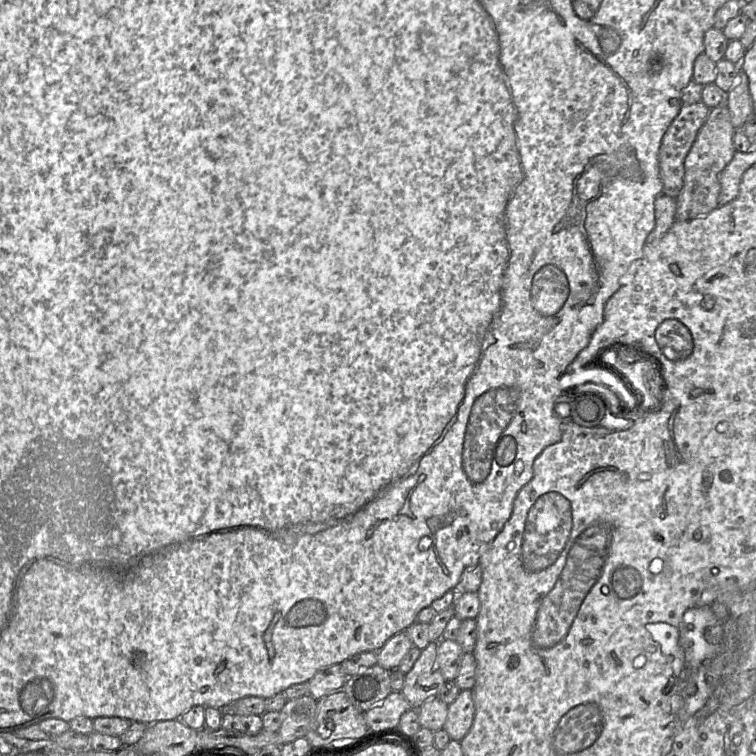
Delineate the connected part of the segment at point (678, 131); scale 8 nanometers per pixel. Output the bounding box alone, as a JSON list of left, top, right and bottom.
[659,101,710,198]

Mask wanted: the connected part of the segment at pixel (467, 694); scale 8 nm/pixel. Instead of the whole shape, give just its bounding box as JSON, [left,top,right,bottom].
[443,690,475,741]

